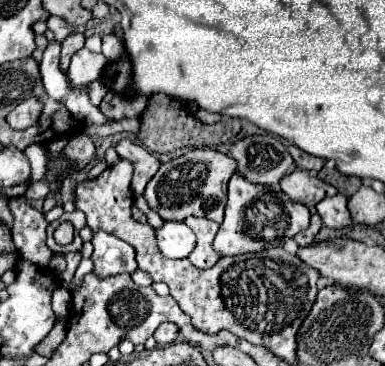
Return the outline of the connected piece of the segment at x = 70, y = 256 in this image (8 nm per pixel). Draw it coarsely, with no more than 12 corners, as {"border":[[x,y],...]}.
{"border":[[80,252],[63,254],[66,269],[61,275],[74,277],[82,255]]}

